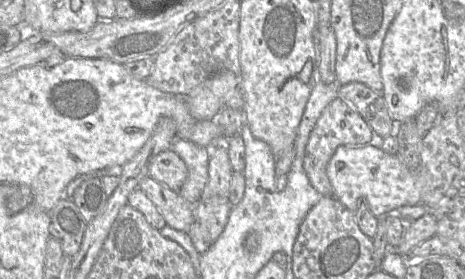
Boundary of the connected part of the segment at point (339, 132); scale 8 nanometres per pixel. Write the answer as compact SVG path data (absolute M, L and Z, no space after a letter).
M335 97L322 111L307 141L303 167L311 185L322 196L333 196L333 188L327 176L327 165L336 149L342 145L365 145L374 142L376 136L363 117L344 99Z

